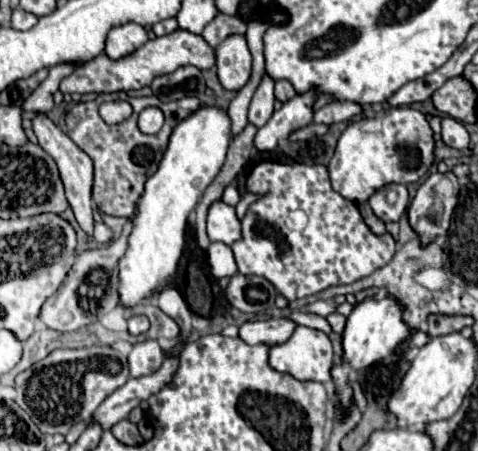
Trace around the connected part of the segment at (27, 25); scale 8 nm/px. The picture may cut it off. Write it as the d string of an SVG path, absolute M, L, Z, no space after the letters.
M16 8L12 14L12 28L14 30L30 30L36 22L38 22L38 18L22 8Z

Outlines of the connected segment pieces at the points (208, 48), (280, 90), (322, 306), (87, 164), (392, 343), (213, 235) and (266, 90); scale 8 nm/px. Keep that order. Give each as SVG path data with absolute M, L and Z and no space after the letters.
M218 14L202 32L202 36L192 34L188 30L174 30L162 38L152 38L148 40L144 46L140 46L136 52L132 52L132 56L126 56L124 60L108 60L108 56L102 52L96 58L92 58L86 66L78 68L72 76L64 78L60 82L60 92L62 94L72 94L72 92L80 92L80 94L110 94L110 92L128 92L128 90L140 90L142 86L148 86L154 78L170 74L182 66L196 66L200 70L210 70L216 64L216 52L214 48L220 46L228 36L240 34L244 36L246 32L246 22L238 16L224 16Z
M276 80L276 98L280 102L290 100L294 94L296 94L296 90L294 90L294 86L288 80Z
M316 300L316 302L312 302L312 304L308 304L308 308L304 310L304 312L308 312L308 314L318 314L318 316L328 316L328 314L332 314L336 310L336 306L332 306L332 304L328 304L328 302L324 302L324 300Z
M38 112L32 120L32 126L34 126L34 134L38 136L38 144L56 160L58 164L58 170L60 170L60 176L62 176L62 182L64 182L64 188L66 188L66 198L70 202L70 208L80 224L80 228L92 236L94 234L94 210L92 210L92 182L94 182L94 166L92 166L92 160L90 156L78 148L68 134L64 134L46 114Z
M372 298L364 300L362 304L354 306L352 314L348 316L346 328L342 332L342 362L332 366L332 380L334 380L334 412L340 412L342 416L348 414L350 406L354 404L352 398L352 384L350 384L350 372L352 370L364 370L372 366L376 360L386 358L394 352L394 348L410 334L408 326L402 322L402 308L394 298L384 298L380 302L374 302Z
M222 200L212 202L208 208L208 236L212 242L224 242L228 246L240 238L240 220L234 208Z
M264 72L254 96L252 96L252 102L250 102L250 110L248 110L248 122L252 122L256 128L262 128L270 116L272 116L272 110L274 110L274 80Z

